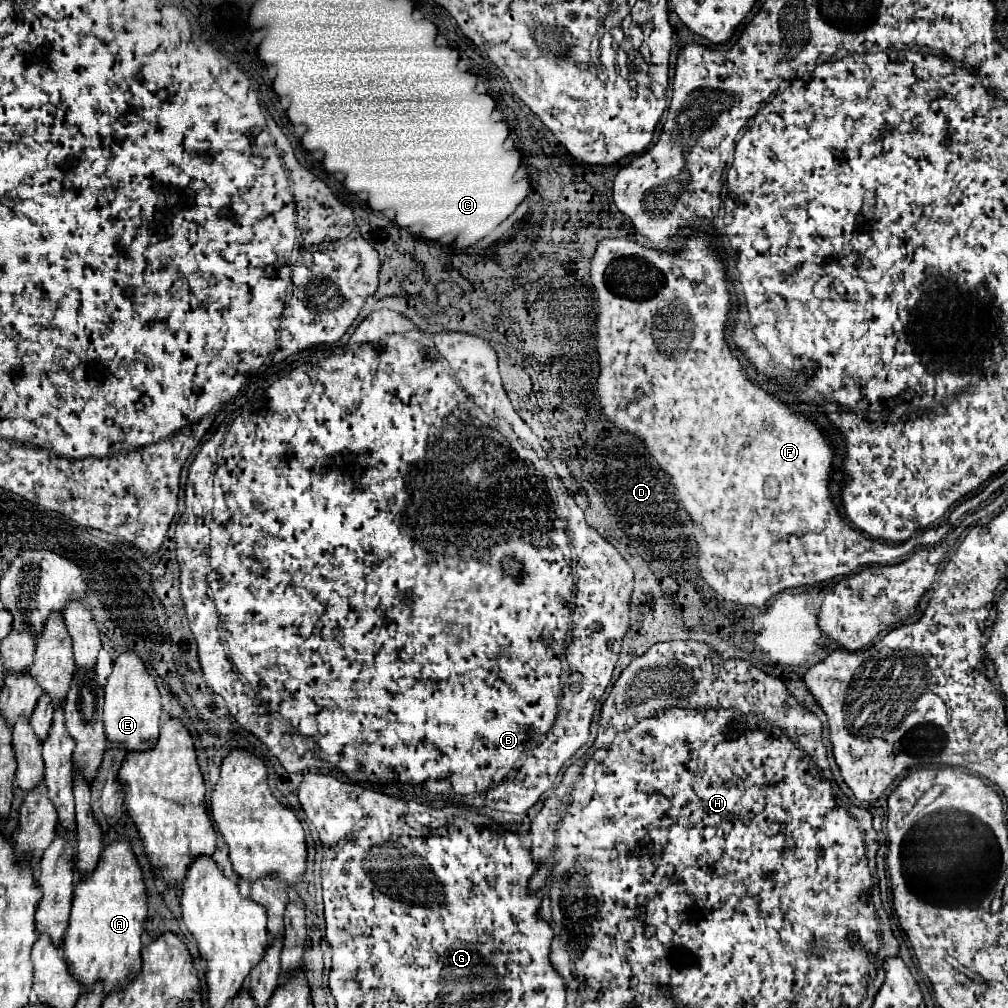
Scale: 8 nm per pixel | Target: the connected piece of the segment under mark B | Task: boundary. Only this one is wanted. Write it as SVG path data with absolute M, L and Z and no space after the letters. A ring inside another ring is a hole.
M381 309L381 311L373 311L373 313L371 313L371 315L367 315L367 317L365 317L365 319L363 319L363 321L361 321L361 325L359 325L359 327L357 327L357 329L355 329L355 333L353 333L353 339L351 339L351 341L353 341L353 343L355 343L355 345L359 345L359 343L373 343L373 341L379 341L379 339L381 339L381 337L385 337L385 335L393 335L393 337L389 337L389 339L387 339L387 343L385 343L385 345L383 345L383 347L381 347L381 345L375 345L375 347L369 347L369 345L367 345L367 347L353 347L353 349L349 349L349 351L347 351L347 353L341 353L341 355L333 355L333 357L327 357L327 359L321 359L321 361L319 361L319 363L305 363L305 365L299 365L299 367L297 367L297 369L293 369L293 371L291 371L291 373L285 373L285 375L283 375L283 377L281 377L281 379L279 379L279 381L273 381L273 383L271 383L271 385L269 385L269 387L267 387L267 389L265 389L265 391L263 391L263 395L259 395L259 397L255 397L255 399L249 399L249 401L247 401L247 403L245 403L245 405L243 405L243 407L241 407L241 409L239 409L239 411L237 411L237 413L235 413L235 415L231 415L231 417L229 417L229 419L227 419L227 420L224 420L224 421L223 421L223 422L222 422L222 423L221 423L221 424L220 424L220 425L219 425L219 426L220 426L220 427L219 427L219 429L216 429L216 430L215 430L215 431L214 431L214 433L213 433L213 437L211 437L211 439L209 439L209 441L207 441L207 443L205 443L205 445L203 445L203 447L201 447L201 451L199 451L199 453L197 453L197 455L195 455L195 461L193 461L193 463L191 463L191 467L189 467L189 479L187 479L187 485L185 485L185 513L183 513L183 515L181 515L181 517L179 517L179 521L177 521L177 551L175 551L175 553L177 553L177 561L179 561L179 567L181 567L181 583L179 583L179 593L181 593L181 599L183 599L183 605L185 605L185 613L187 613L187 619L189 619L189 627L191 627L191 633L193 633L193 635L195 635L195 639L197 639L197 647L199 647L199 649L197 649L197 655L199 655L199 665L201 665L201 673L203 673L203 679L205 679L205 683L207 683L207 685L209 685L209 687L211 687L211 689L213 689L213 691L215 691L215 693L217 693L217 695L221 695L221 697L223 697L223 699L225 699L225 705L227 705L227 709L229 709L229 713L231 713L231 717L233 717L233 719L235 719L235 721L237 721L237 725L239 725L239 727L241 727L241 729L245 729L245 731L247 731L247 733L251 733L251 735L255 735L255 737L257 737L257 739L259 739L259 741L263 741L263 743L265 743L265 745L267 745L267 749L269 749L269 751L271 751L271 753L273 753L273 755L275 755L275 757L277 757L277 759L279 759L279 763L281 763L281 765L283 765L283 767L285 767L285 769L287 769L287 773L297 773L297 771L303 771L303 769L311 769L311 767L321 767L321 761L319 761L319 759L317 759L317 757L313 757L313 751L319 751L319 757L321 757L321 759L325 759L325 761L329 761L329 763L331 763L331 765L333 765L333 767L337 767L337 769L341 769L341 771L343 771L343 773L349 773L349 771L357 771L357 769L363 769L363 771L365 771L365 773L367 773L367 775L371 775L371 777L373 777L373 779L375 779L375 781L377 781L377 785L379 785L379 787L383 787L383 789L385 789L385 791L393 791L393 795L397 795L397 797L409 797L409 795L417 795L417 797L423 797L423 795L421 795L421 793L419 793L419 791L421 791L421 789L423 789L423 791L427 791L427 793L429 793L429 795L425 795L425 797L431 797L431 795L439 795L439 793L447 793L447 795L451 795L451 793L455 793L455 795L471 795L471 793L475 793L475 791L477 791L477 795L475 795L475 797L473 797L473 803L475 803L475 805L487 805L487 807L491 807L491 809L499 809L499 811L505 811L505 813L525 813L525 811L527 811L527 809L529 809L529 807L533 807L533 805L535 805L535 803L537 803L537 799L539 799L539 797L541 797L541 793L545 793L545 791L547 791L547 789L549 789L549 787L551 787L551 785L553 785L553 783L555 783L555 777L557 777L557 773L559 773L559 769L561 769L561 767L563 767L563 763L565 763L565 761L567 761L567 759L569 759L569 757L571 757L571 755L573 755L573 753L575 753L575 751L577 751L577 749L579 749L579 747L581 747L581 745L585 745L585 741L587 741L587 739L589 739L589 725L591 725L591 717L593 717L593 711L595 711L595 710L596 710L596 709L597 709L597 705L601 705L601 699L603 699L603 695L605 695L605 689L607 689L607 685L609 685L609 683L611 683L611 677L613 677L613 669L615 669L615 663L617 663L617 657L619 657L619 649L621 649L621 641L623 641L623 637L625 637L625 633L627 633L627 627L629 627L629 597L631 597L631 591L633 591L633 571L631 571L631 567L629 567L629 565L627 565L627 561L625 561L625 559L623 559L623 557L621 557L621 555L619 555L619 551L617 551L617 549L615 549L615 547L613 547L613 545L611 545L611 543L607 543L607 541L605 541L605 539L603 539L603 537L601 537L601 535L599 535L599 533L597 533L597 531L595 531L595 529L593 529L593 527L589 527L589 525L587 525L587 521L585 521L585 517L583 517L583 511L581 511L581 509L579 509L579 507L577 507L577 504L576 504L576 503L575 503L575 501L574 501L574 499L573 499L573 497L571 497L571 495L569 495L569 493L568 493L568 492L567 492L567 489L566 489L566 488L565 488L565 485L563 485L563 483L561 483L561 479L559 479L559 475L557 475L557 473L555 473L555 467L553 467L553 465L551 465L551 461L549 461L549 459L547 459L547 457L546 457L546 453L545 453L545 451L544 451L544 449L543 449L543 448L542 448L542 447L541 447L541 445L540 445L540 443L539 443L539 441L537 441L537 437L535 437L535 435L533 435L533 433L531 433L531 429L529 429L529 427L527 427L527 425L525 425L525 421L523 421L523 419L521 419L521 417L519 417L519 415L515 415L515 411L513 411L513 405L511 405L511 401L509 401L509 397L507 397L507 393L505 393L505 389L503 389L503 385L501 385L501 375L499 375L499 369L497 369L497 353L495 353L495 349L493 349L493 347L491 347L491 345L489 345L489 343L487 343L487 341L483 341L483 339L481 339L481 337L473 337L473 335L467 335L467 333L441 333L441 335L432 335L432 334L431 334L431 333L427 333L427 332L424 332L424 331L419 331L419 329L417 329L417 327L415 327L415 325L413 325L413 323L411 323L411 321L409 321L409 319L403 319L403 315L399 315L399 313L395 313L395 311L389 311L389 309ZM337 469L377 469L377 473L337 473ZM211 507L213 507L213 509L212 509L212 511L211 511L211 551L209 551L209 509L211 509ZM290 730L293 730L293 731L294 731L294 733L295 733L295 732L296 732L296 731L297 731L297 733L301 733L301 735L303 735L303 737L307 737L307 739L309 739L309 741L313 741L313 751L311 751L311 749L309 749L309 745L305 745L305 739L303 739L303 737L293 737L293 741L291 741L291 745L289 745L289 747L283 747L283 745L281 745L281 739L283 739L283 735L285 735L285 733L287 733L287 731L290 731Z

